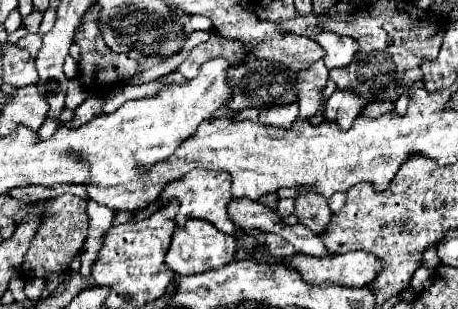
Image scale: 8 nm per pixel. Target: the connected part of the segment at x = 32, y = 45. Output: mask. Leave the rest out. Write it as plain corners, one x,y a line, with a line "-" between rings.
28,35
28,37
22,37
18,45
24,47
24,49
28,49
28,53
32,57
36,57
38,51
40,51
40,47
42,47
42,37
40,35

